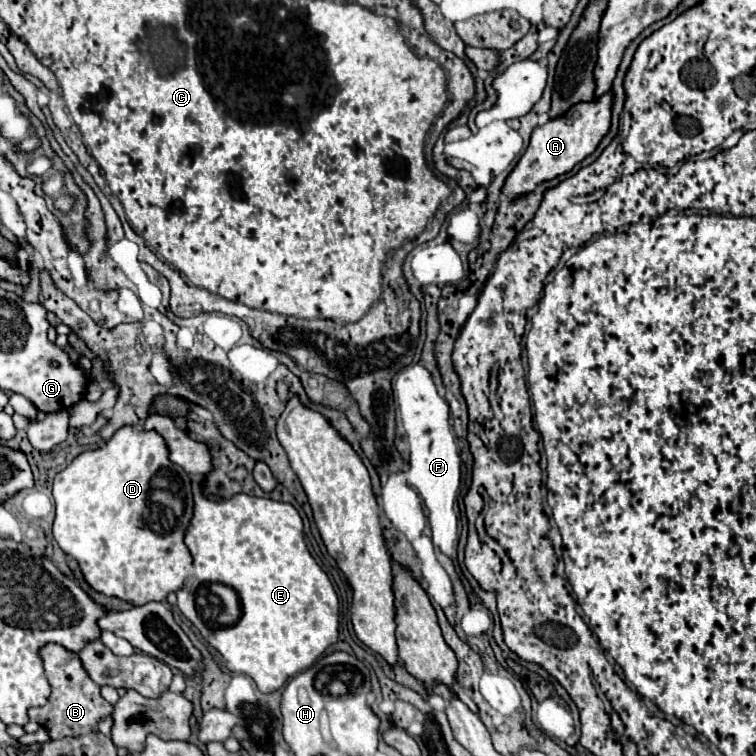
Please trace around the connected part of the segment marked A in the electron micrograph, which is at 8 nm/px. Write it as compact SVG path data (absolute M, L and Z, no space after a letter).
M606 93L604 97L600 97L600 101L576 105L576 109L570 109L564 117L558 117L556 121L550 119L542 127L534 129L526 153L504 181L502 195L506 195L508 199L520 199L532 193L540 183L570 173L576 163L584 161L590 153L594 153L602 137L608 133L610 109L612 109L612 93Z

